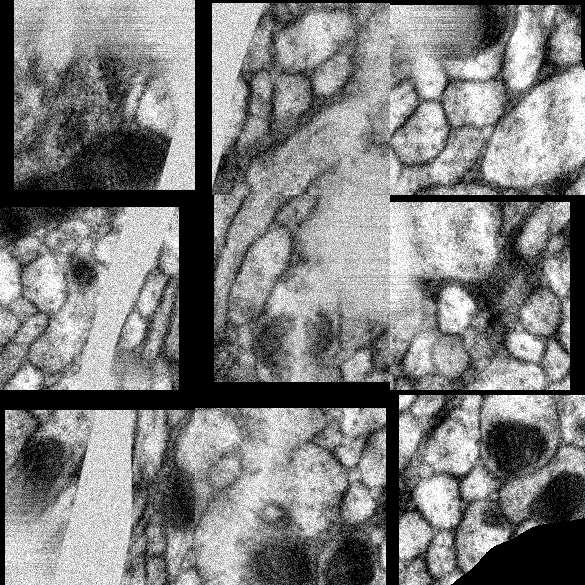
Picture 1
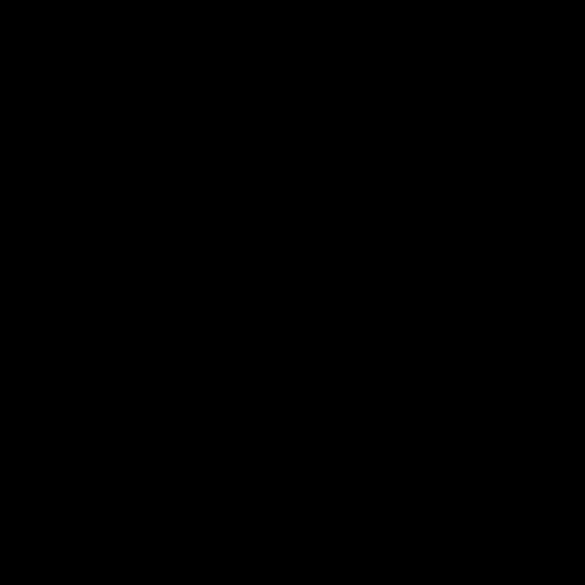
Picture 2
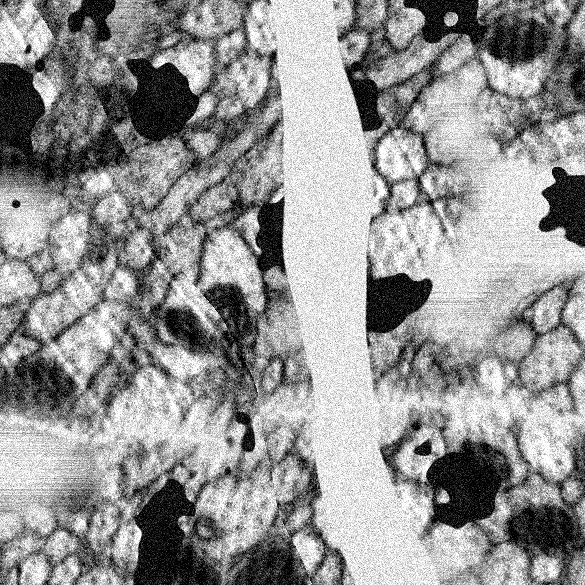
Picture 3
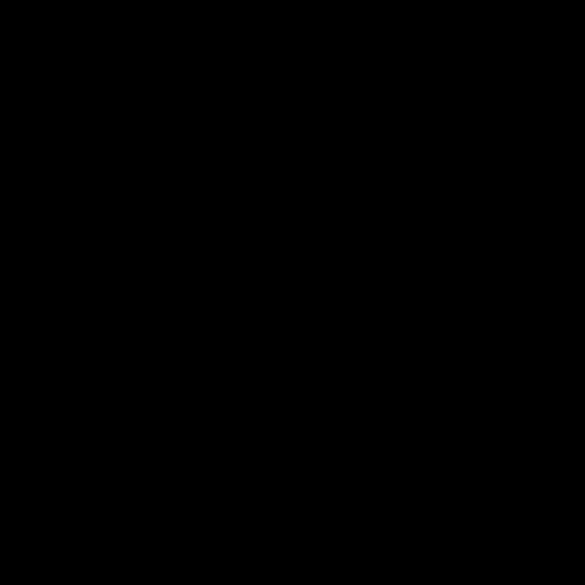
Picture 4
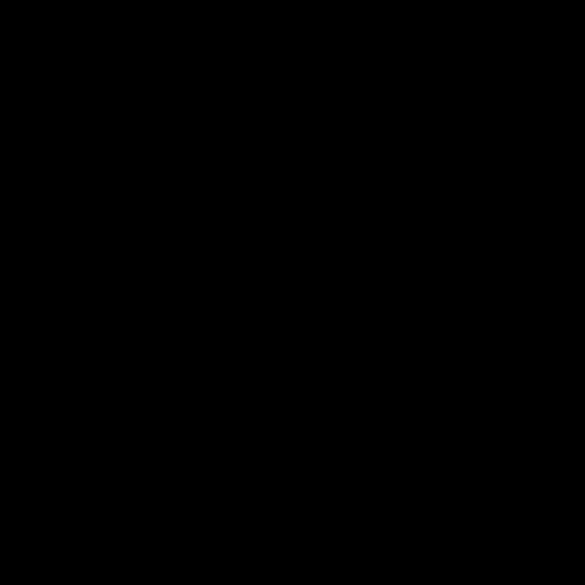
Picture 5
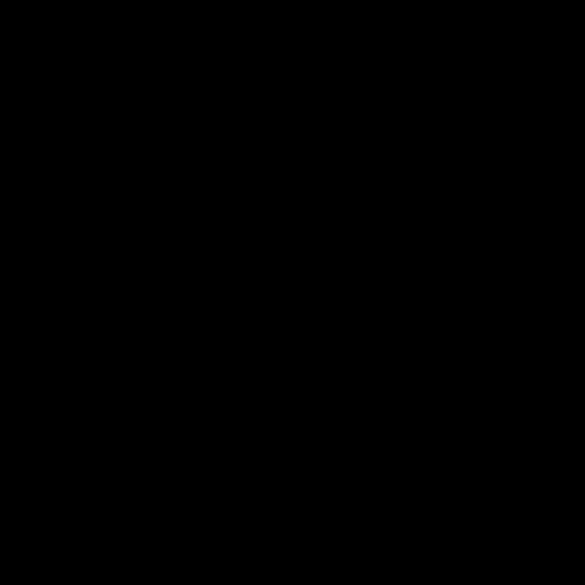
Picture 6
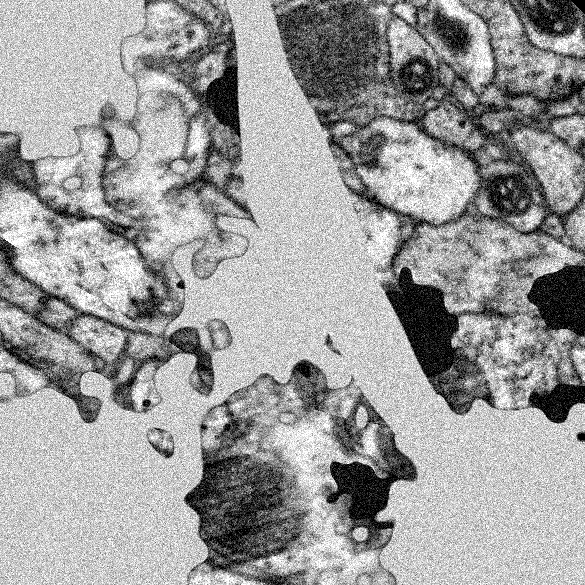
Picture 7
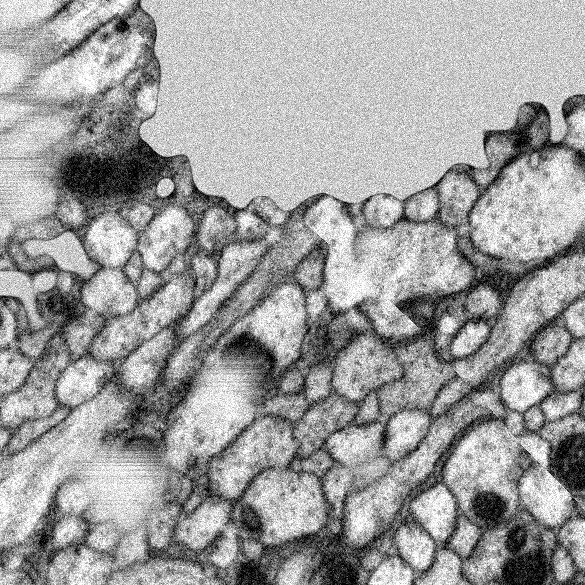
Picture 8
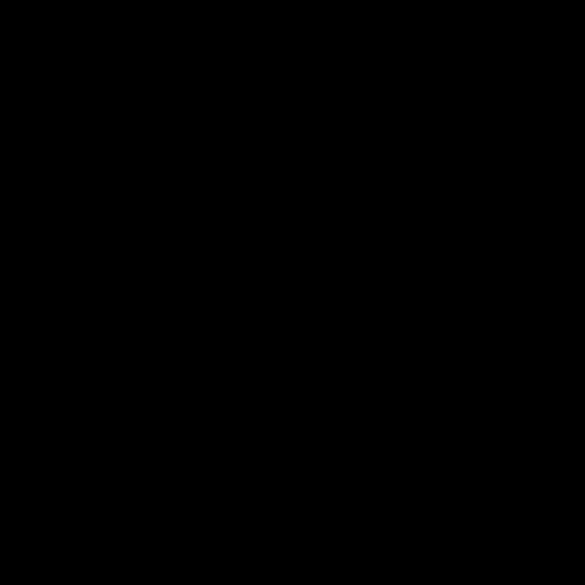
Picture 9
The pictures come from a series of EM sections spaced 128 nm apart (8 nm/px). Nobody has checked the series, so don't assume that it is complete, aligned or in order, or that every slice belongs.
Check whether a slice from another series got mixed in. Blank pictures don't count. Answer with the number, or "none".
7

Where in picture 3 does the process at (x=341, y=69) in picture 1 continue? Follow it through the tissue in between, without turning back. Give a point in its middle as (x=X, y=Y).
(x=347, y=53)

